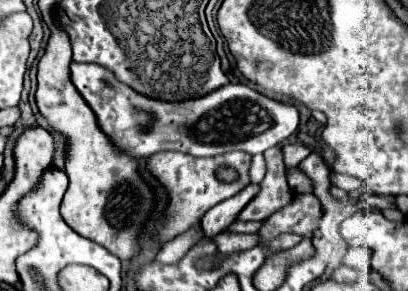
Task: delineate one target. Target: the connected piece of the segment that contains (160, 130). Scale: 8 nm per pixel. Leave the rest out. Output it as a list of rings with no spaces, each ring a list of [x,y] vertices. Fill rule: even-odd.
[[[72,62],[70,70],[72,82],[96,114],[100,130],[118,150],[134,158],[148,158],[162,150],[178,150],[192,156],[216,156],[230,150],[262,154],[292,136],[300,122],[294,104],[272,100],[246,84],[226,84],[214,94],[188,102],[160,102],[126,88],[126,84],[122,86],[102,66]]]

